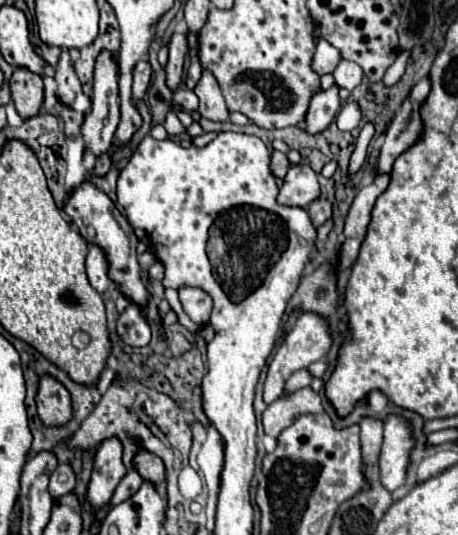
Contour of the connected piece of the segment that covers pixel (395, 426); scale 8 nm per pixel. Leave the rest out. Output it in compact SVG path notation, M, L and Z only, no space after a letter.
M389 416L385 420L385 436L383 448L379 456L381 468L381 484L393 492L395 488L405 484L405 472L409 464L409 450L413 446L411 426L399 416Z

